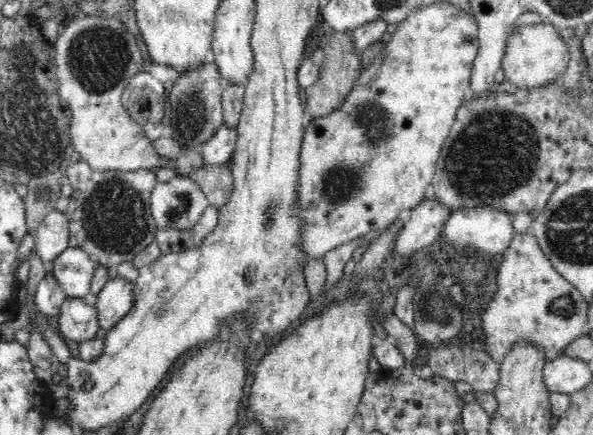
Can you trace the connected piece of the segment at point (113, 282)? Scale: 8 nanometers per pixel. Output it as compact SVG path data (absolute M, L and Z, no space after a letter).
M123 277L110 279L97 298L91 298L99 318L99 327L109 330L133 308L134 283Z

